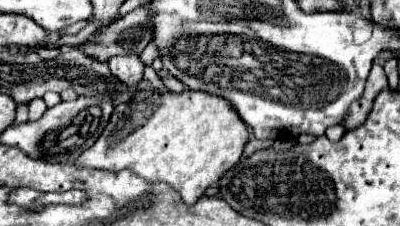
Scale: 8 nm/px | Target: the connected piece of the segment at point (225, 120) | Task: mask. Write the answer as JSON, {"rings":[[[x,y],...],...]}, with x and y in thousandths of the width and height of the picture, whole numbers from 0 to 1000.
{"rings":[[[355,403],[335,447],[295,465],[245,606],[245,624],[215,659],[195,704],[190,739],[220,739],[220,748],[260,748],[295,765],[305,748],[325,748],[345,783],[385,810],[420,810],[455,881],[460,907],[485,907],[510,845],[525,819],[540,819],[565,748],[580,748],[595,704],[605,695],[605,659],[620,624],[620,562],[615,544],[585,509],[585,482],[565,465],[565,447],[550,447],[545,429],[525,429],[520,412],[495,412],[495,403],[460,403],[450,420],[440,412],[395,412],[395,403]]]}

